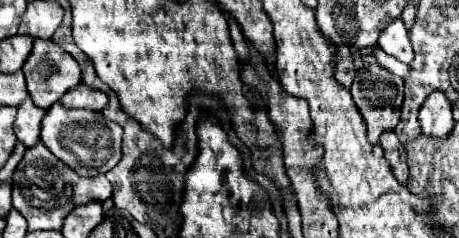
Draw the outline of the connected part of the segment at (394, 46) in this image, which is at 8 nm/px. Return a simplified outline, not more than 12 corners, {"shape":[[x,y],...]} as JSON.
{"shape":[[401,18],[389,22],[379,46],[393,58],[409,64],[413,48]]}

